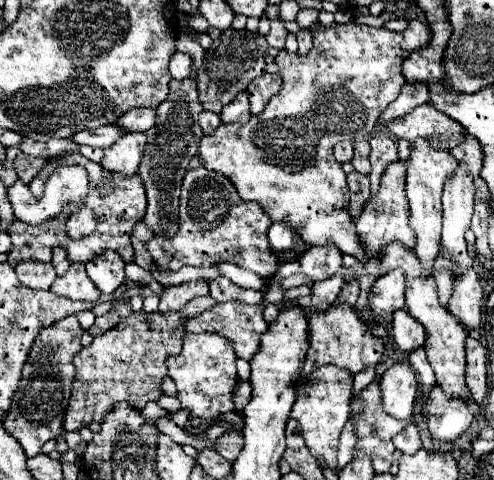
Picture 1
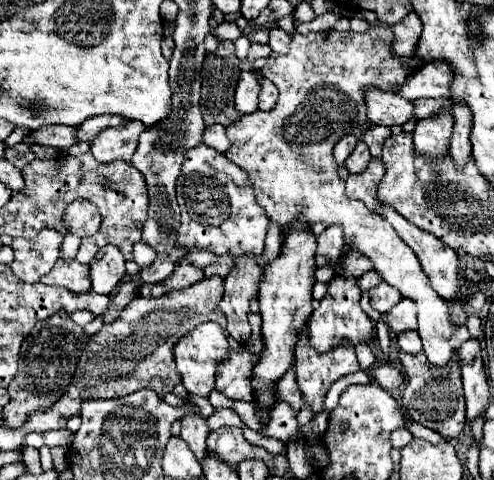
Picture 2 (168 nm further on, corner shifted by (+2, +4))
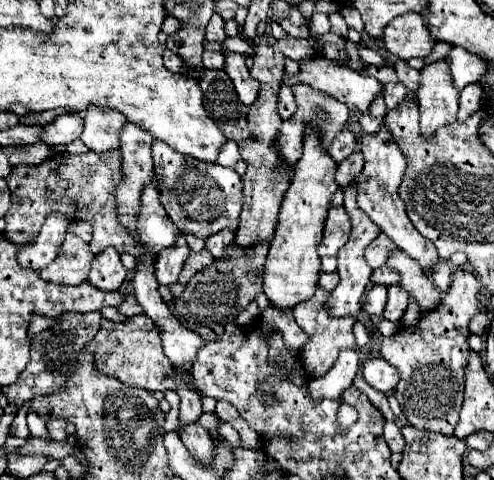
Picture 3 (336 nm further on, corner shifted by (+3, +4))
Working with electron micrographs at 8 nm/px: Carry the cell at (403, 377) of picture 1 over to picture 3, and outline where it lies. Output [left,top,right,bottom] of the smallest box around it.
[362,358,400,394]

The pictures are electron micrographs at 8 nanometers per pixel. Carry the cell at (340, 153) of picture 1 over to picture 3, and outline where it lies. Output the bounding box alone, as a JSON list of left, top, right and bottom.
[328,130,358,162]

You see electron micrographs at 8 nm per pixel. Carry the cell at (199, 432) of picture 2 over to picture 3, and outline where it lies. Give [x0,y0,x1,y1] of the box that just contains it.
[176,376,202,432]

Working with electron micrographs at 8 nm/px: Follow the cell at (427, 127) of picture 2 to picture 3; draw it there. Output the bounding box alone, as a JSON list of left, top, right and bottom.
[420,60,458,138]

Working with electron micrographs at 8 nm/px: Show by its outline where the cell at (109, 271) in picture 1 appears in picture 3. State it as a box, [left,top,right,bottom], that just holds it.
[90,248,126,292]

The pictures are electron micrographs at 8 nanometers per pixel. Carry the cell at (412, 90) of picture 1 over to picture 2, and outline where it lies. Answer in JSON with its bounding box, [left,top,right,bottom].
[401,62,453,100]

